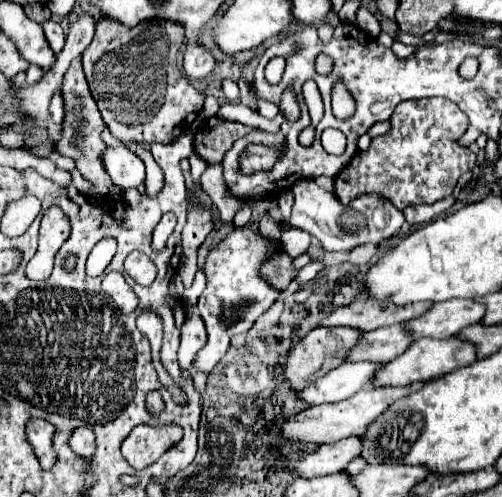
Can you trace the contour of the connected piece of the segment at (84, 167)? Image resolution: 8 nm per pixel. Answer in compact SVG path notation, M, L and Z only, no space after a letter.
M81 57L69 65L65 77L63 77L63 97L65 97L65 121L63 121L63 135L61 141L57 143L57 153L71 157L77 163L79 173L87 181L103 183L109 181L109 175L105 173L105 167L101 163L101 151L105 149L105 143L101 141L101 131L105 129L105 123L101 119L101 113L89 93L89 85L85 81L85 73L81 67Z

